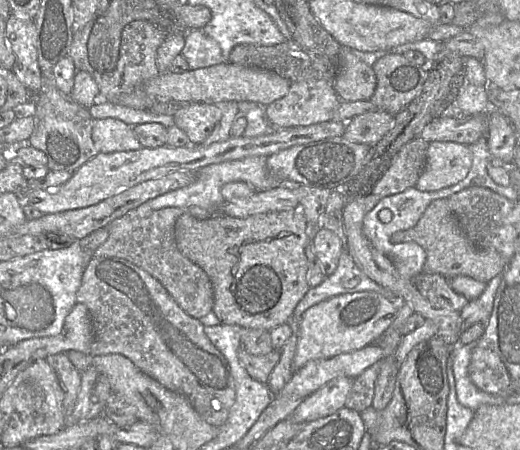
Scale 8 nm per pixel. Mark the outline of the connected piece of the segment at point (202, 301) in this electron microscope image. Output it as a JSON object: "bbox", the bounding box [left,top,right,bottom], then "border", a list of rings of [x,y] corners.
{"bbox":[92,206,214,319],"border":[[[198,206],[165,207],[145,217],[139,217],[135,209],[130,210],[107,226],[108,237],[93,252],[92,257],[118,257],[132,262],[156,278],[188,315],[200,319],[212,311],[214,293],[205,271],[185,257],[176,245],[175,222],[183,213],[201,220],[212,216]]]}

